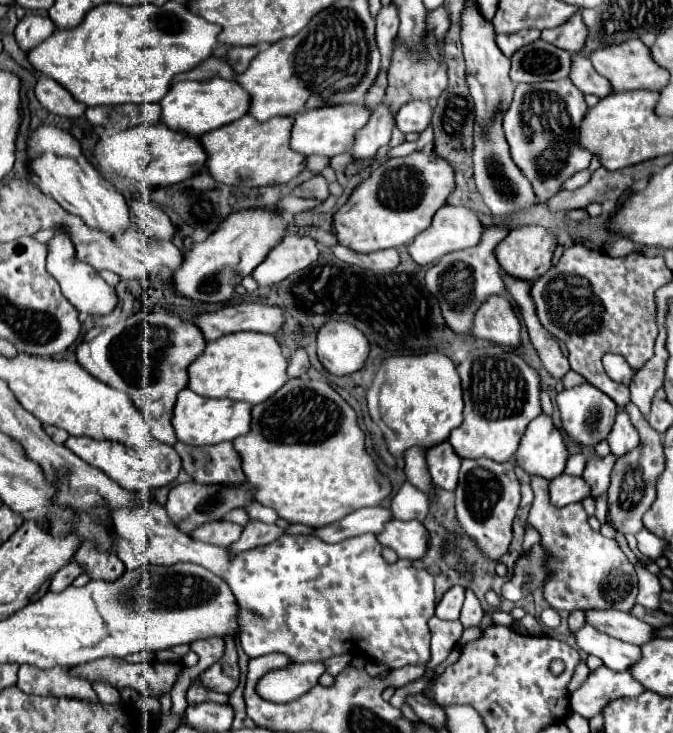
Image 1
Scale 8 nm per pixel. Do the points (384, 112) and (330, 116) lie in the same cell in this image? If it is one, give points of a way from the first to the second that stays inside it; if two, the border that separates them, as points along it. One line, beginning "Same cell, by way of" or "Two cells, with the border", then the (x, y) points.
Two cells, with the border (348, 152), (353, 145), (356, 133), (368, 123), (373, 110)

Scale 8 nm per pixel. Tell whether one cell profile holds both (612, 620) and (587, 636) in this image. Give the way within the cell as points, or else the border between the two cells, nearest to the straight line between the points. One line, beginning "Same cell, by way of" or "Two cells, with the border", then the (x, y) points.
Two cells, with the border (587, 624), (592, 624), (598, 631), (604, 632), (606, 635), (610, 635), (610, 637), (640, 646)

